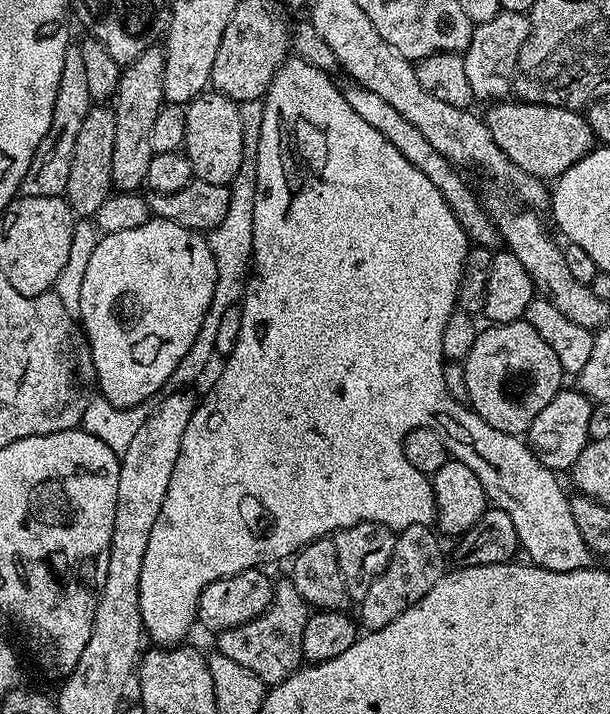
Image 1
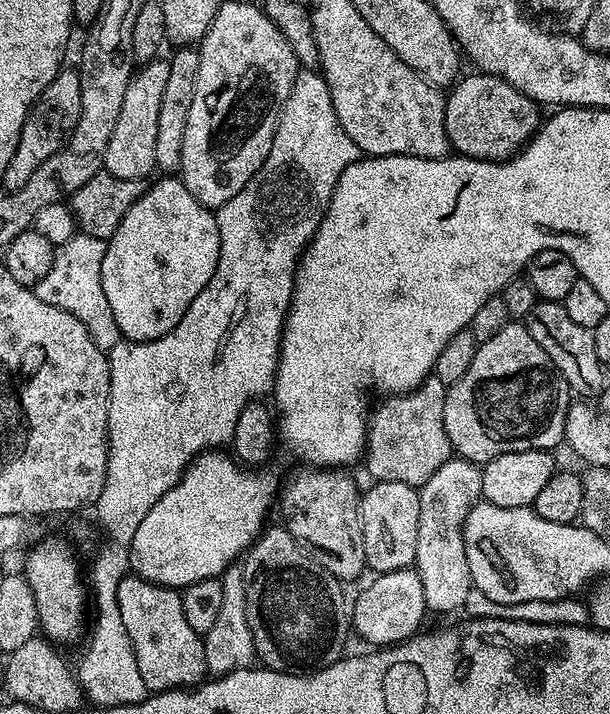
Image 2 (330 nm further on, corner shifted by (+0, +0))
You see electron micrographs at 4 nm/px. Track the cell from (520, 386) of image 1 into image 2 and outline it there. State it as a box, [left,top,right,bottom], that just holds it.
[444,322,570,466]

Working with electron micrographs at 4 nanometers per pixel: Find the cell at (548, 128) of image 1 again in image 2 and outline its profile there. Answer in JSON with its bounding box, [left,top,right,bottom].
[444,75,542,160]

